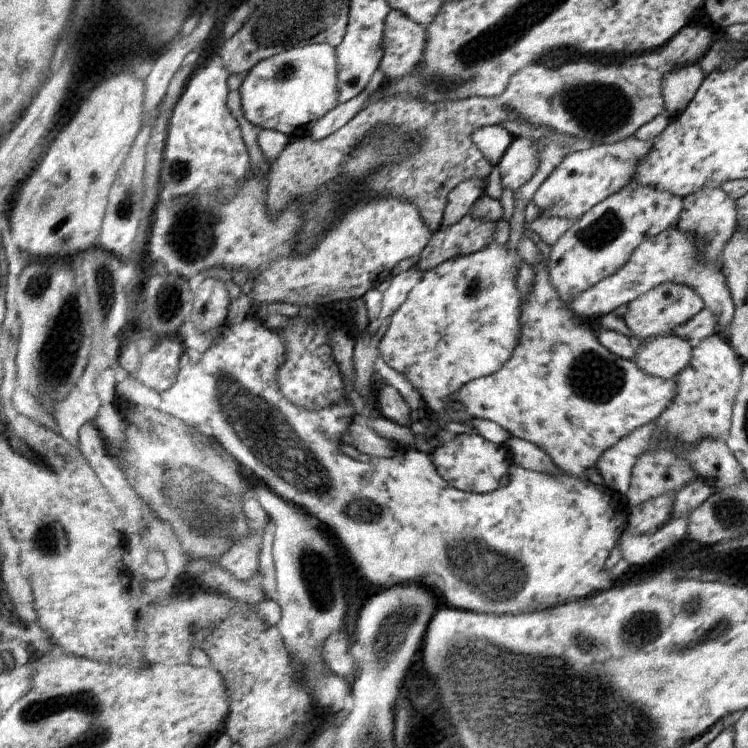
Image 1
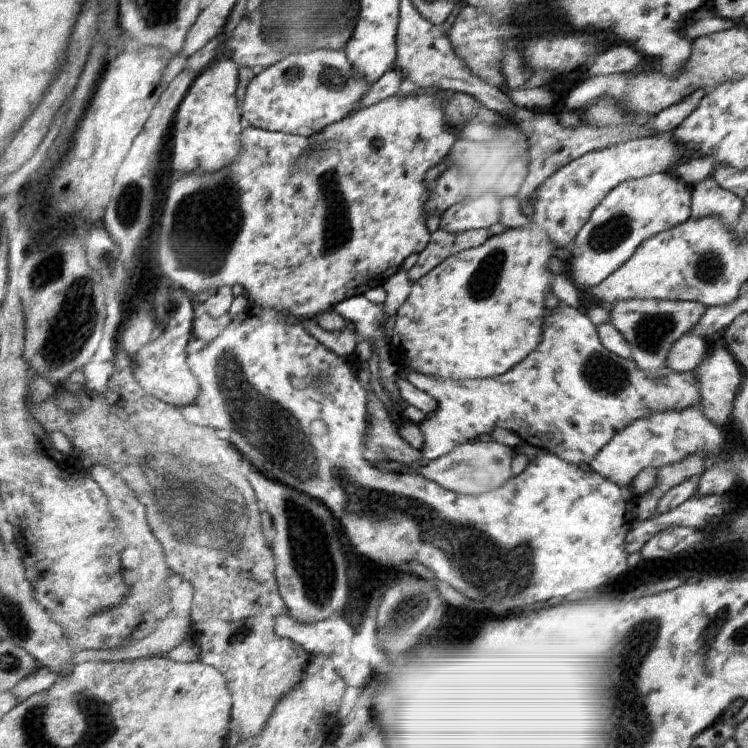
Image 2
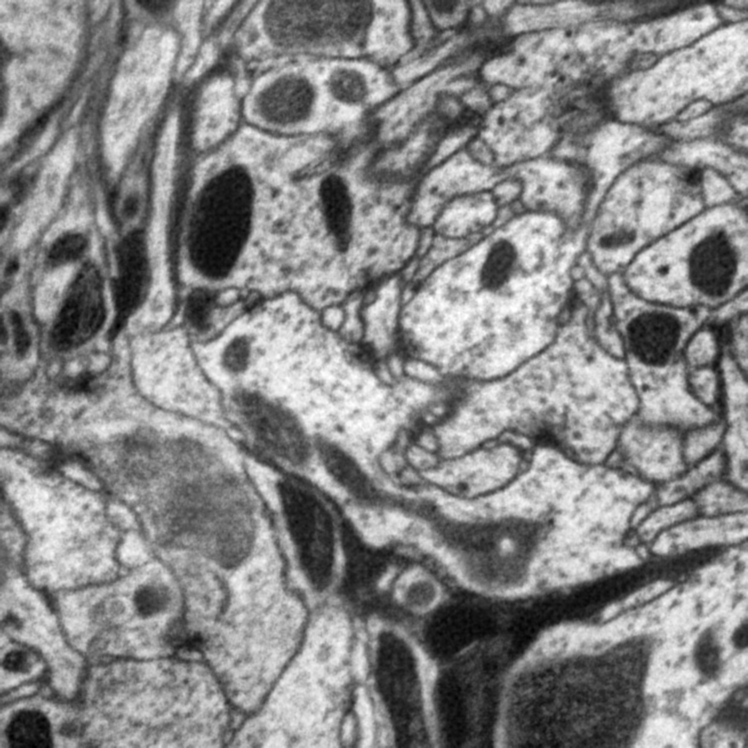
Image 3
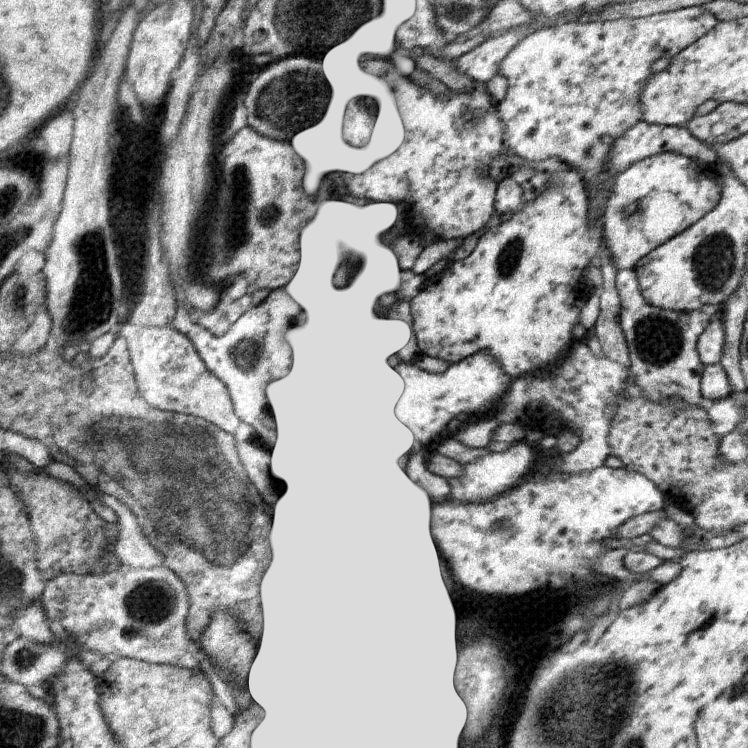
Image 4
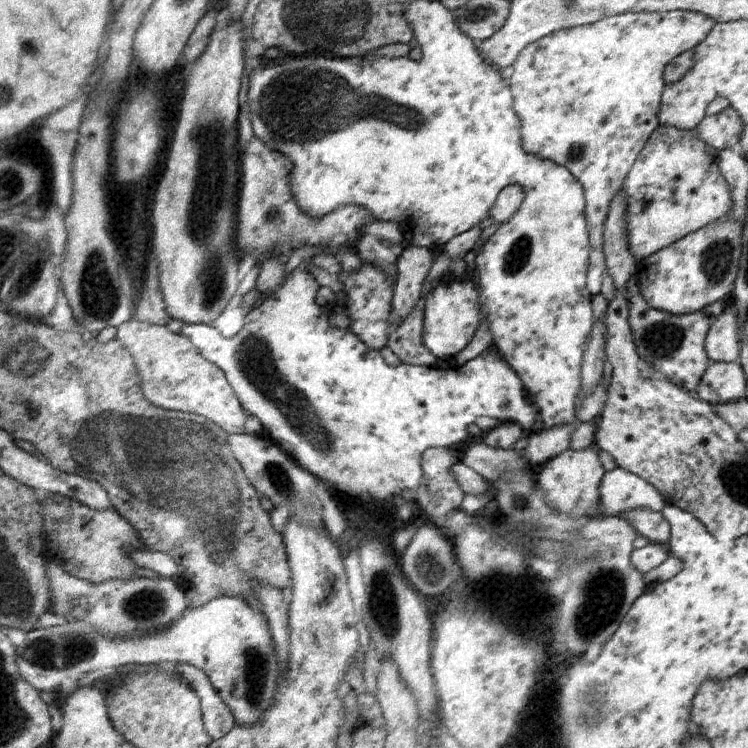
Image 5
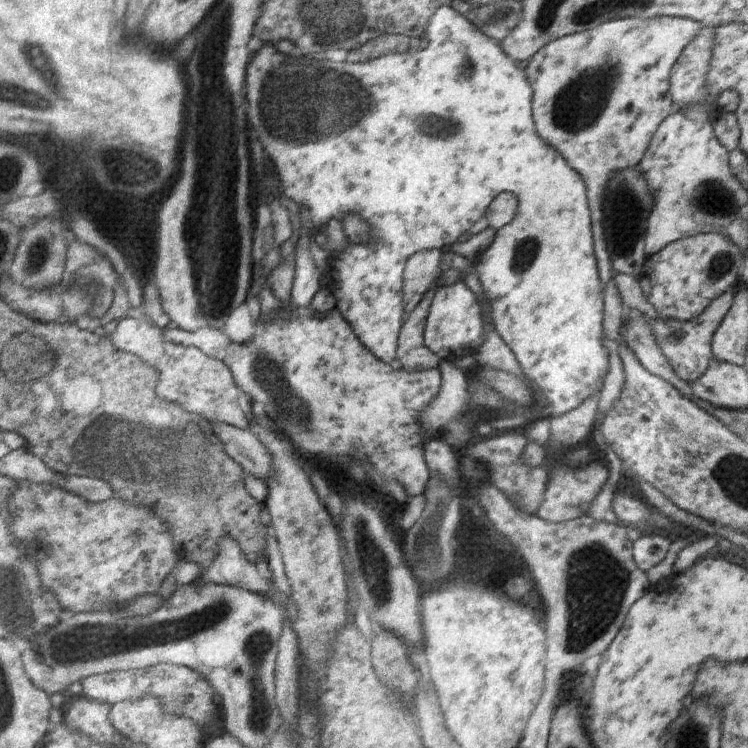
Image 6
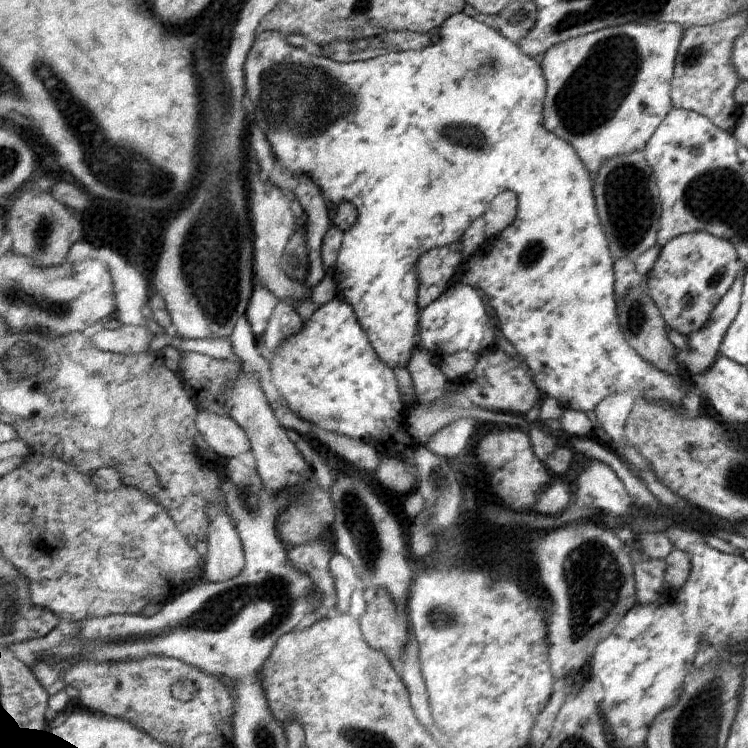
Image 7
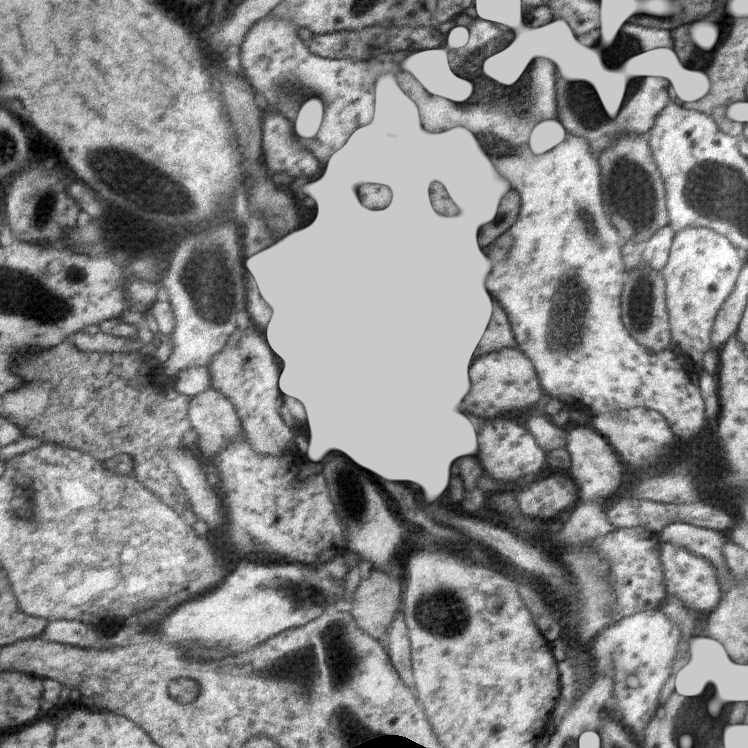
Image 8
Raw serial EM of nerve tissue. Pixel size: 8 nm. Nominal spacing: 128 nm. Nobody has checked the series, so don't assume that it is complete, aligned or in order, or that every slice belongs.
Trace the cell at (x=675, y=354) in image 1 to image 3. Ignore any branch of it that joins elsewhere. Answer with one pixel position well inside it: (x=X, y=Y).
(x=705, y=352)

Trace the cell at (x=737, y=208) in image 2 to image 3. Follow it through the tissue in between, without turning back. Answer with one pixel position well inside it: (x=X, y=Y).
(x=717, y=191)

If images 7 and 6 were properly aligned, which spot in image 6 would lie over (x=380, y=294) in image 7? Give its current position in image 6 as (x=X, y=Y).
(x=380, y=294)

